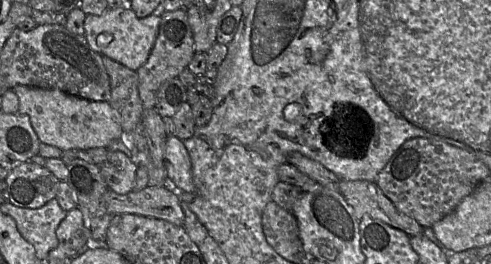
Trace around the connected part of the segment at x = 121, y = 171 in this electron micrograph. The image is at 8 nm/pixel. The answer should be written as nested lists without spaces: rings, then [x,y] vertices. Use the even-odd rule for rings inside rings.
[[[108,151],[99,168],[109,190],[118,194],[127,194],[133,190],[137,165],[123,152]]]

